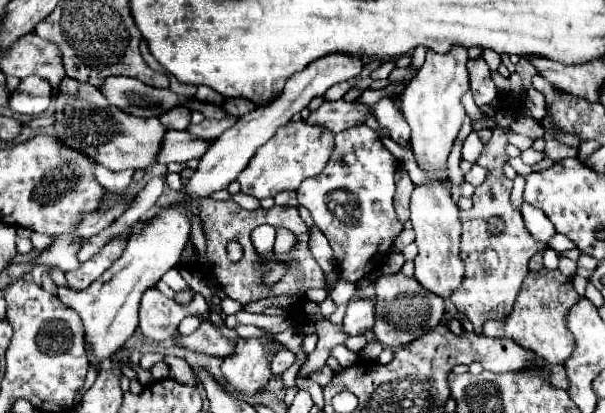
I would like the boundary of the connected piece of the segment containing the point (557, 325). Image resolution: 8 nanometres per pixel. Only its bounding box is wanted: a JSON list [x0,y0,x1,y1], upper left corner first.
[484,270,580,364]

